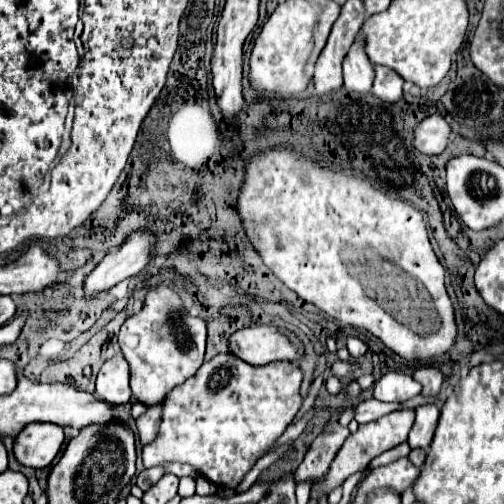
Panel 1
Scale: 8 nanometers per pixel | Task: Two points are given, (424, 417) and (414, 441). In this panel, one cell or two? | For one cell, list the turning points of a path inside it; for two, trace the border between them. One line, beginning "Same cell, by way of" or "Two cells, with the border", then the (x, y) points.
Same cell, by way of (425, 430)

